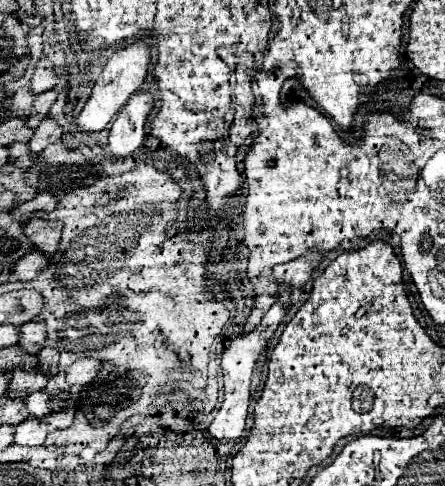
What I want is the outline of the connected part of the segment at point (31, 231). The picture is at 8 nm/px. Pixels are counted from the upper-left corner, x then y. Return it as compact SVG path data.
M32 218L26 224L26 234L28 238L36 244L36 248L48 256L52 256L58 250L60 244L60 236L62 236L62 222L54 222L54 220L44 220L44 218Z

